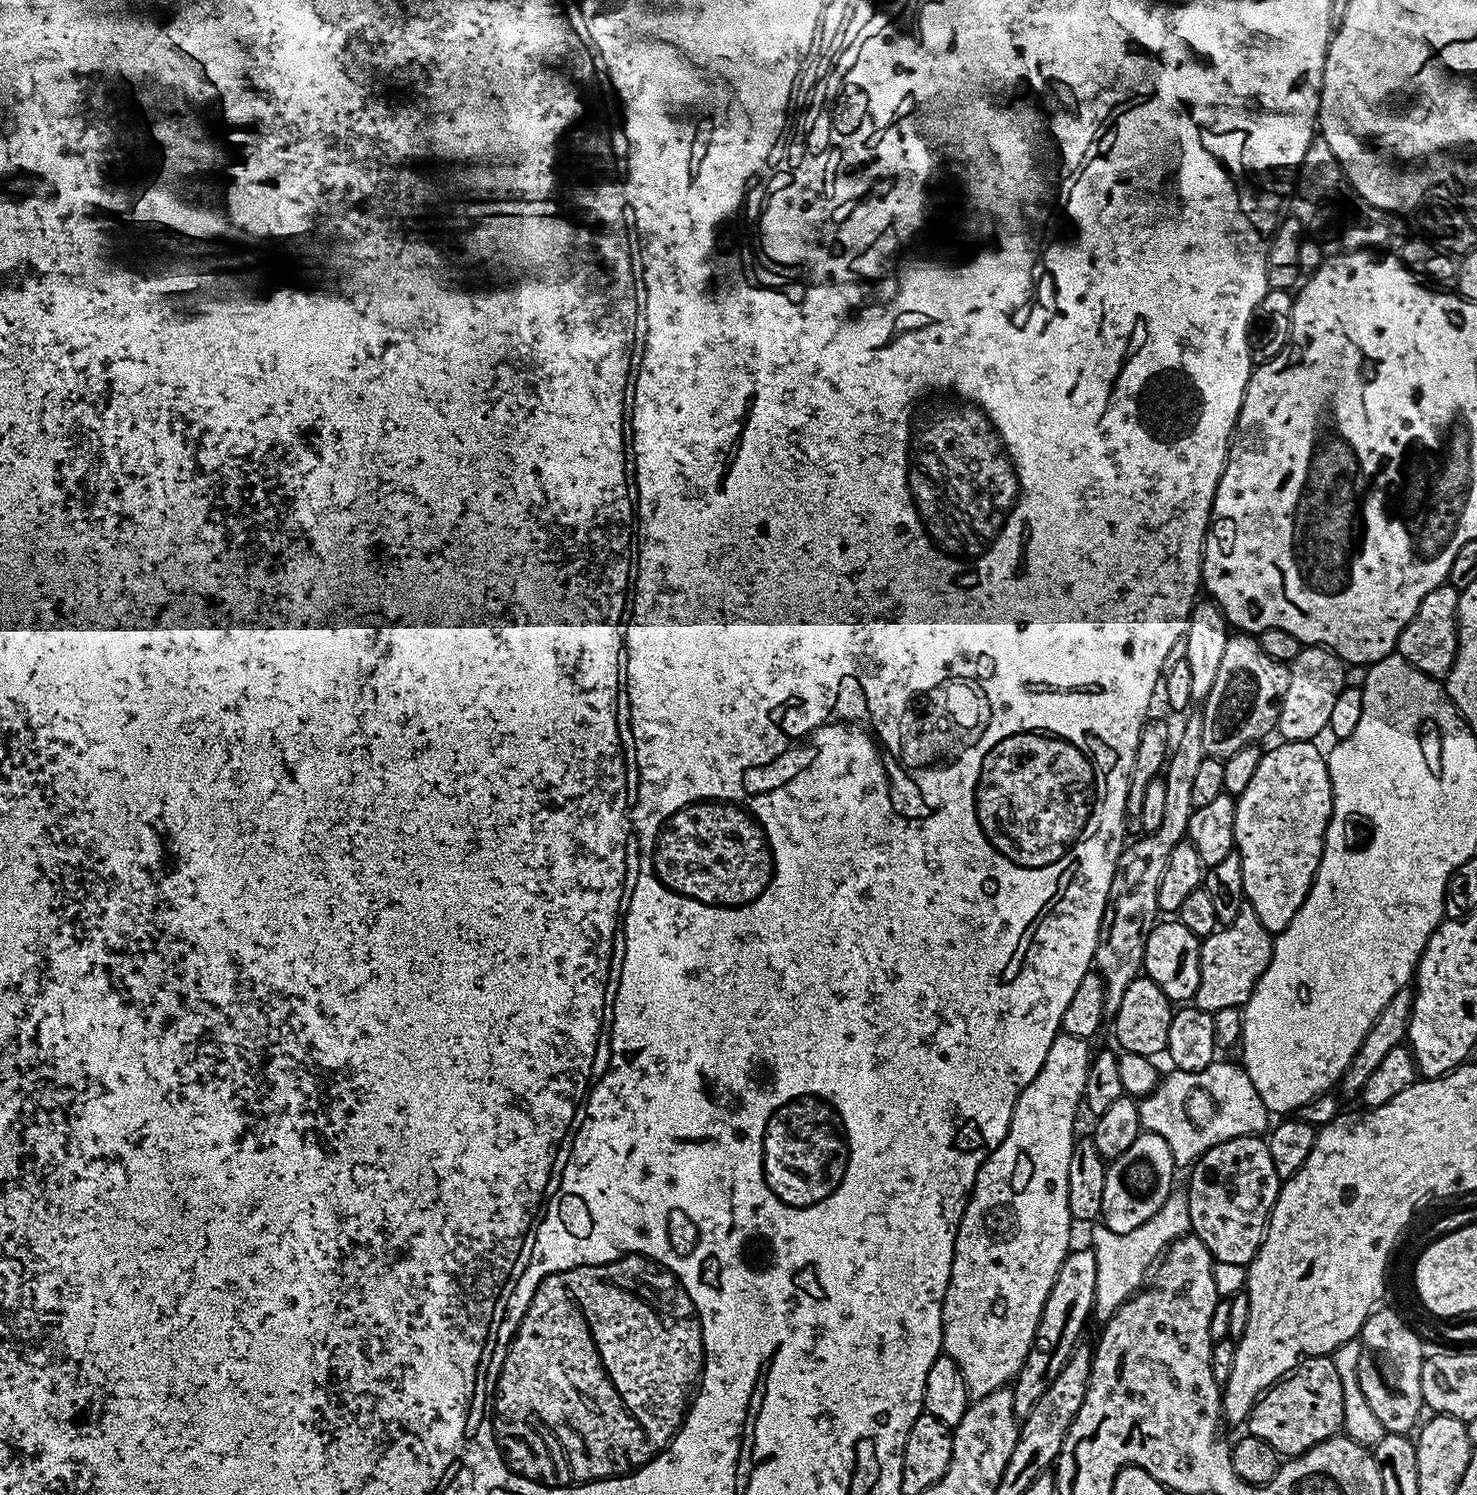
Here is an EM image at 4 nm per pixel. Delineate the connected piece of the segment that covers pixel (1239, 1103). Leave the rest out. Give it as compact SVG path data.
M1214 1062L1201 1072L1169 1071L1169 1076L1165 1075L1155 1090L1139 1101L1141 1129L1166 1138L1177 1169L1187 1169L1211 1148L1236 1136L1269 1131L1268 1107L1258 1098L1248 1071L1239 1063L1220 1063Z

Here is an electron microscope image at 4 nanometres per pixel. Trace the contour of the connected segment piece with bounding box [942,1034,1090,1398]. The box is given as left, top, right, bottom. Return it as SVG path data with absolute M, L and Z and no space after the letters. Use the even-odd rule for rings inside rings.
M1057 1034L1054 1042L1050 1042L1050 1050L1046 1054L1046 1062L1042 1062L1042 1070L1038 1070L1036 1077L1025 1088L1020 1089L1020 1097L1017 1098L1012 1111L1012 1121L1008 1127L1006 1138L1002 1138L1000 1145L988 1155L986 1162L978 1170L976 1184L972 1187L968 1205L964 1207L964 1213L956 1231L956 1253L952 1259L950 1282L944 1295L944 1309L942 1310L944 1342L942 1348L948 1357L956 1363L956 1367L964 1379L964 1387L969 1397L979 1398L990 1394L994 1390L1005 1387L1009 1382L1015 1381L1019 1376L1026 1354L1034 1342L1034 1334L1038 1330L1042 1306L1046 1306L1046 1298L1054 1286L1054 1278L1058 1278L1058 1270L1073 1247L1072 1227L1074 1227L1074 1221L1068 1212L1068 1175L1070 1174L1072 1145L1074 1137L1077 1135L1077 1133L1075 1134L1076 1111L1081 1111L1082 1108L1086 1074L1090 1063L1088 1047L1090 1047L1089 1041L1080 1040L1076 1036L1067 1034Z

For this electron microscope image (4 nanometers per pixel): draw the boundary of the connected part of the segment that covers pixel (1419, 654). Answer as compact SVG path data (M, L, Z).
M1447 582L1430 590L1430 594L1426 594L1426 598L1418 602L1418 610L1414 618L1410 618L1410 622L1404 627L1396 643L1396 652L1402 659L1434 680L1443 681L1447 677L1456 661L1456 652L1460 648L1456 622L1460 593L1461 589Z

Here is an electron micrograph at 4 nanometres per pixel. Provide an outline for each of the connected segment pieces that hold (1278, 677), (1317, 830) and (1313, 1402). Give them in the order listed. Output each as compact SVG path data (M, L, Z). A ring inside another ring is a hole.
M1232 634L1226 642L1226 650L1222 654L1222 662L1218 665L1218 674L1214 677L1214 686L1210 686L1210 694L1202 701L1202 746L1205 756L1213 756L1215 760L1226 761L1238 750L1260 742L1269 731L1275 729L1278 714L1282 706L1282 698L1288 685L1289 665L1283 660L1270 658L1266 650L1262 650L1259 639L1252 634Z
M1289 740L1265 751L1258 762L1258 770L1254 770L1254 778L1250 778L1250 786L1235 797L1234 851L1242 862L1244 898L1254 914L1258 914L1262 926L1273 934L1288 928L1302 902L1306 902L1324 853L1324 835L1332 817L1332 783L1325 753L1320 753L1318 745L1311 740Z
M1331 1355L1310 1356L1300 1361L1284 1379L1273 1384L1252 1407L1246 1421L1249 1433L1266 1442L1281 1457L1301 1456L1315 1444L1337 1435L1344 1427L1342 1378Z

